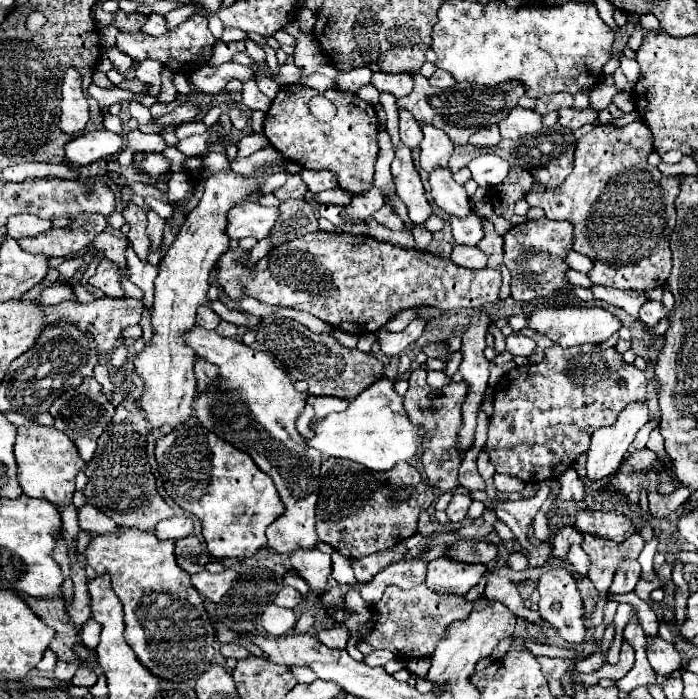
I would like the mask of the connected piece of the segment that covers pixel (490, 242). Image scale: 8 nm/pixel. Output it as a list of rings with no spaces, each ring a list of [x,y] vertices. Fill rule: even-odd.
[[[477,214],[477,218],[479,218],[479,222],[483,224],[483,232],[485,232],[485,236],[483,236],[483,240],[477,244],[477,248],[487,254],[487,258],[489,258],[489,268],[497,268],[497,266],[503,264],[503,238],[493,230],[493,224],[491,224],[485,216]]]

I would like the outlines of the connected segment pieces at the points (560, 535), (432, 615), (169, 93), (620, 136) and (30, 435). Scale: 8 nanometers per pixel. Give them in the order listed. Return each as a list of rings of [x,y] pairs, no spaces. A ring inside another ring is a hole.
[[[563,524],[563,526],[555,526],[555,536],[553,536],[553,552],[557,558],[563,558],[567,556],[567,548],[573,544],[573,542],[581,542],[583,540],[583,534],[573,528],[571,524]]]
[[[425,584],[411,588],[411,590],[401,590],[397,586],[389,586],[383,594],[383,598],[375,604],[373,612],[373,632],[365,638],[367,644],[371,644],[375,650],[391,650],[395,652],[397,658],[401,660],[411,660],[411,658],[423,658],[431,656],[435,642],[443,638],[443,630],[455,622],[467,618],[471,612],[471,602],[465,602],[463,598],[455,598],[449,594],[435,594],[433,590],[427,590]]]
[[[167,68],[161,70],[162,86],[161,92],[157,96],[159,102],[171,103],[175,100],[177,90],[175,90],[175,86],[173,86],[173,82],[171,82],[171,76],[173,76],[173,72],[169,72]]]
[[[635,120],[623,128],[617,126],[595,126],[587,136],[583,136],[577,142],[575,148],[575,168],[573,172],[567,176],[567,180],[559,186],[559,188],[545,188],[541,184],[533,184],[533,188],[527,192],[525,200],[529,202],[529,206],[537,206],[545,210],[545,216],[549,220],[569,220],[575,226],[575,244],[573,250],[581,252],[585,256],[589,256],[593,260],[593,270],[587,274],[589,280],[593,284],[601,284],[601,286],[609,286],[609,288],[621,288],[621,290],[653,290],[657,286],[663,286],[669,272],[671,272],[671,250],[669,250],[669,236],[675,228],[675,198],[679,194],[679,186],[681,186],[681,176],[663,176],[655,166],[651,166],[647,162],[647,156],[653,152],[653,134],[647,128],[647,124],[643,120]]]
[[[7,412],[5,418],[13,422],[18,429],[14,455],[18,466],[17,478],[23,492],[33,498],[49,500],[57,508],[61,504],[69,504],[75,492],[75,476],[85,466],[75,450],[75,444],[53,426],[41,426],[23,414]]]

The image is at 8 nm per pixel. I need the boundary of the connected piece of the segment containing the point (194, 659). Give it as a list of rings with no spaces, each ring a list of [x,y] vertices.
[[[121,528],[119,534],[99,534],[85,550],[97,574],[109,572],[111,586],[125,612],[125,640],[143,666],[167,680],[189,680],[213,662],[215,628],[203,596],[191,584],[189,572],[175,562],[175,542],[161,542],[153,534]]]

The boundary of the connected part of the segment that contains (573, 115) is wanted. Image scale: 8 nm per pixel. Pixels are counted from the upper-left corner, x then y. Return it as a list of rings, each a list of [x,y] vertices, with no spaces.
[[[565,108],[559,110],[559,124],[571,130],[577,130],[585,124],[593,124],[597,120],[597,110],[593,108],[585,108],[585,110],[575,110],[575,108]]]

